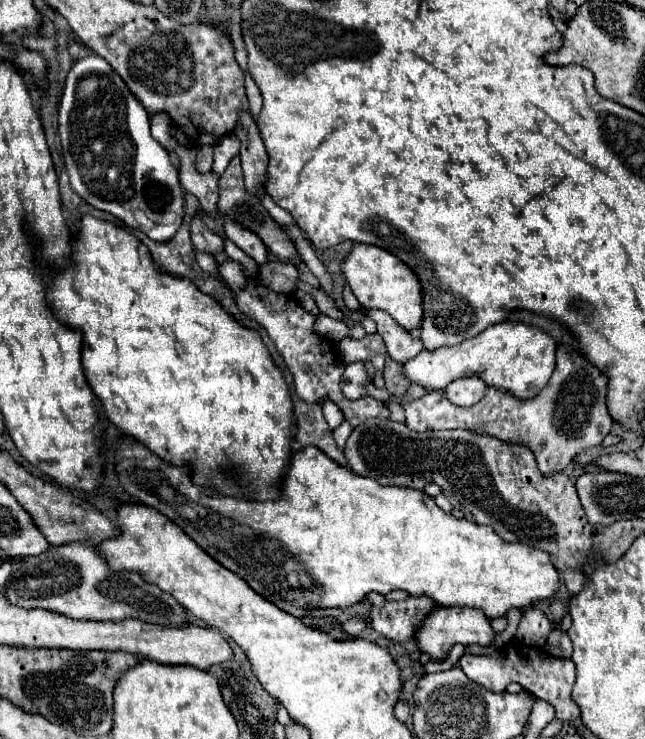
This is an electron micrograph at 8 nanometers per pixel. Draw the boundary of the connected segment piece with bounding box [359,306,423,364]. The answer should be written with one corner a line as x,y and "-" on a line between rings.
359,306
359,310
377,324
377,334
383,338
389,356
399,364
407,362
409,358
417,356
423,350
421,340
413,340
411,334
405,332
399,324
395,324
395,320
387,312
365,306

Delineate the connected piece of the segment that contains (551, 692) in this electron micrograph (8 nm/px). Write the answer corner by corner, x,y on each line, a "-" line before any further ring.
509,644
499,658
463,654
459,660
459,666
471,680
475,680
477,684
481,684
491,692
503,692
511,682
517,682
525,690
529,690
535,698
541,698
553,704
559,720
573,722
575,718
579,718
579,708
571,700
571,690
575,684
575,664
571,660
543,656
543,652
539,652
539,648
533,648
533,646

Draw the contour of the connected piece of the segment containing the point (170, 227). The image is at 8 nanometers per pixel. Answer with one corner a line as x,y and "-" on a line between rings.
97,54
77,60
67,76
57,112
59,138
71,188
93,208
121,218
127,226
139,228
131,208
139,208
153,222
175,212
175,224
159,222
147,234
155,240
169,240
185,216
185,200
179,172
169,152
151,138
149,116
137,96
125,86
119,74

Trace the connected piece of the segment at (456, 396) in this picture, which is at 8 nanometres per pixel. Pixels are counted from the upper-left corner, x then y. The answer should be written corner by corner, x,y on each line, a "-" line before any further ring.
476,376
457,378
445,390
447,400
455,406
473,406
485,395
487,385

